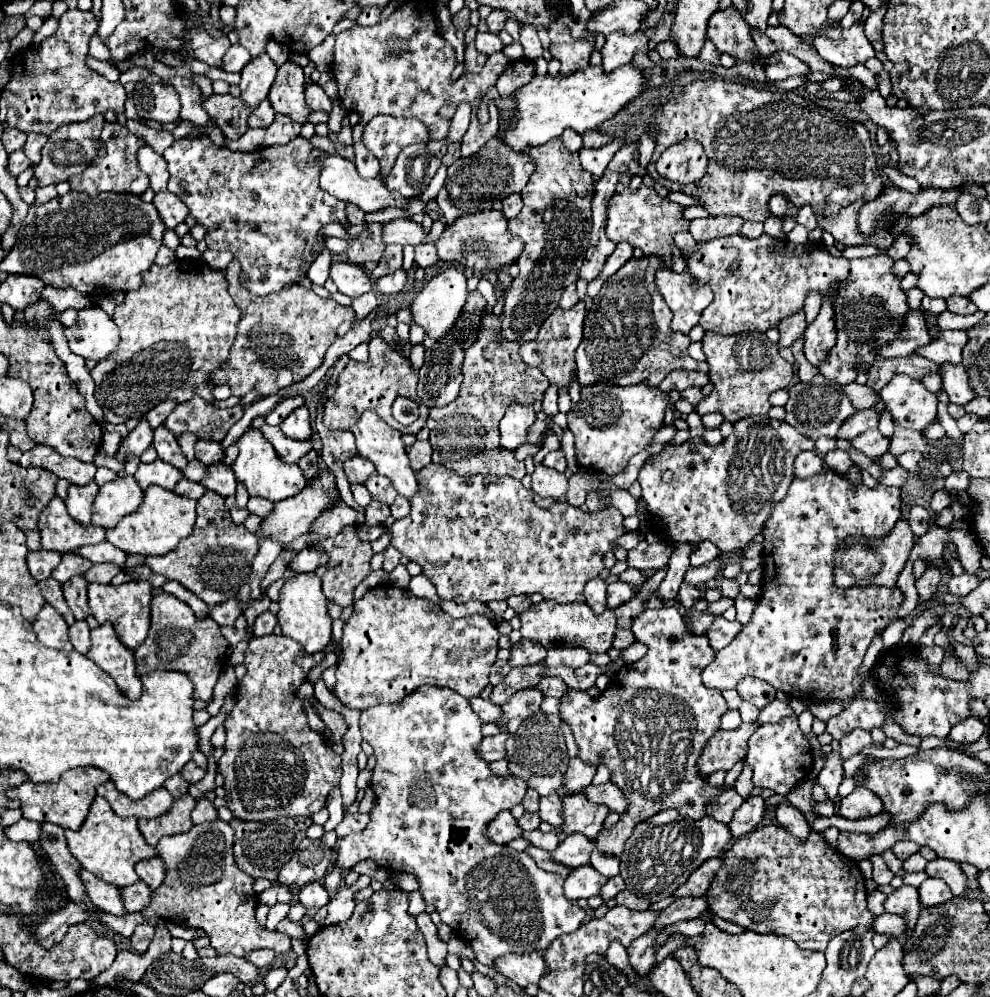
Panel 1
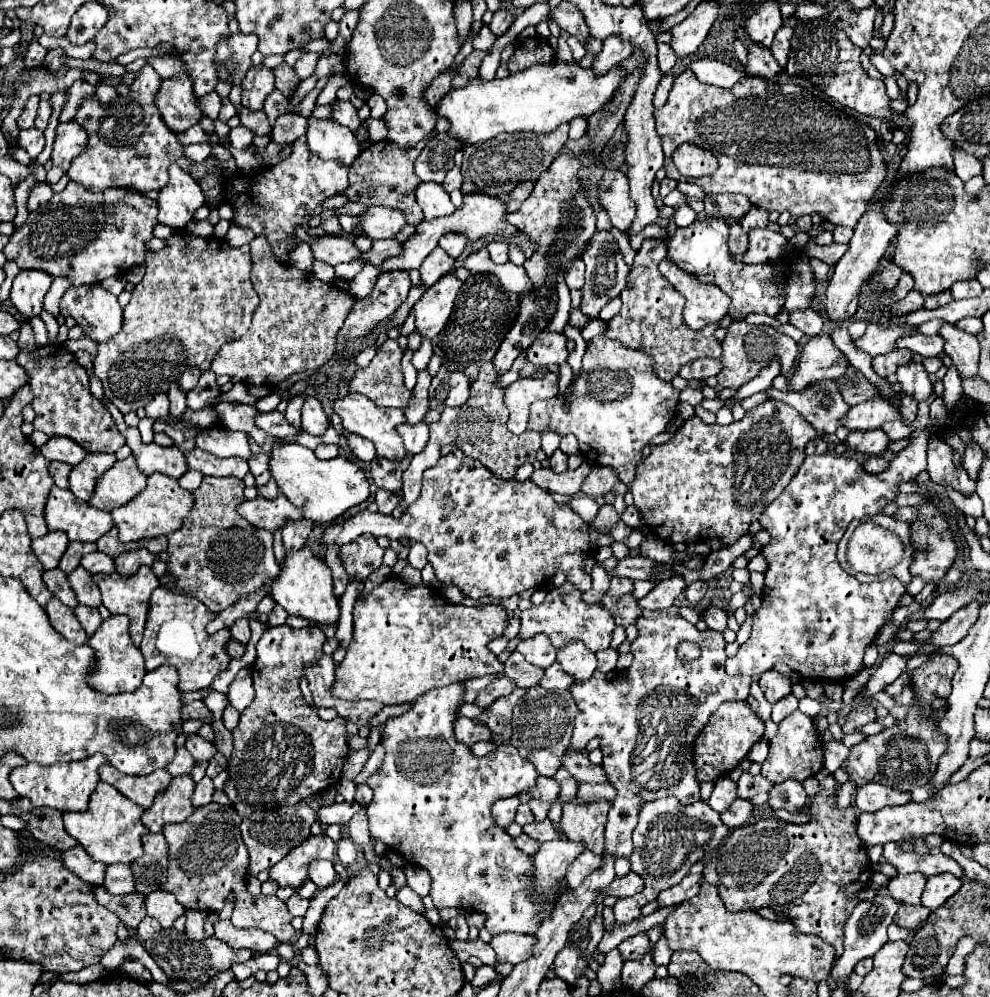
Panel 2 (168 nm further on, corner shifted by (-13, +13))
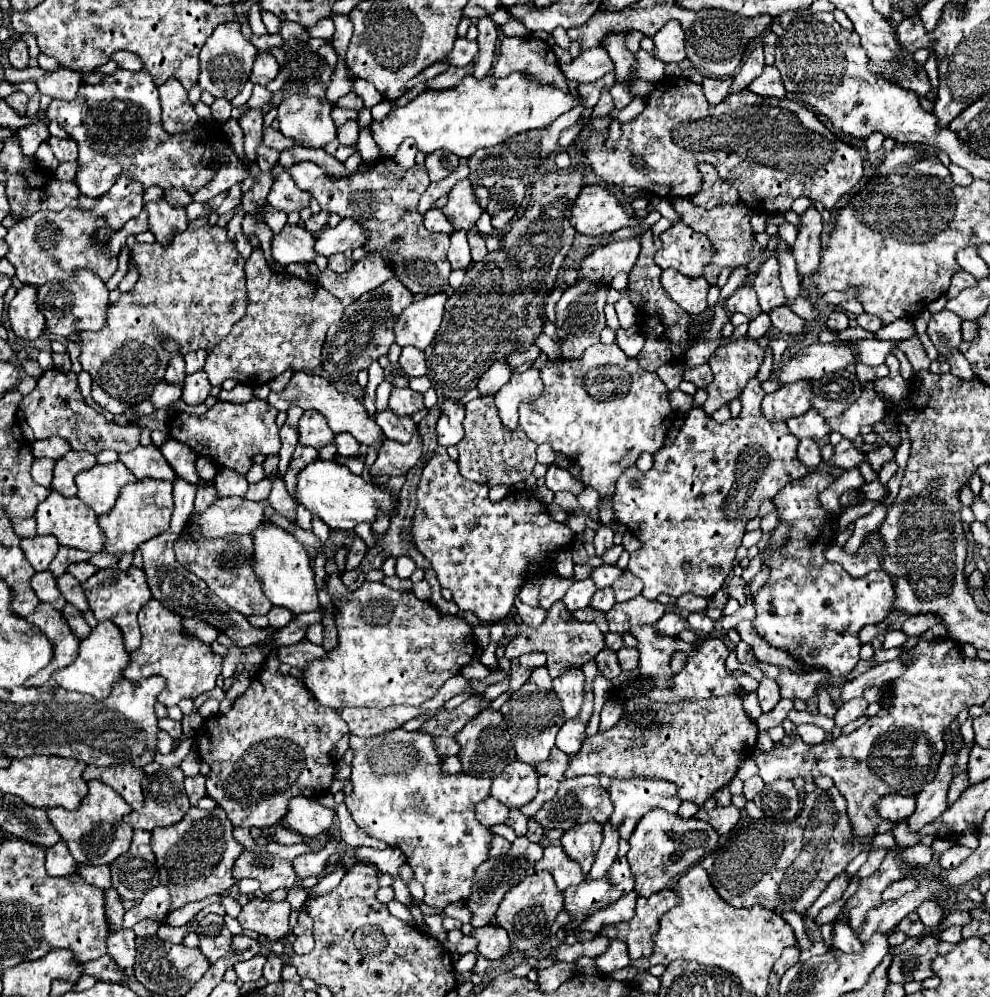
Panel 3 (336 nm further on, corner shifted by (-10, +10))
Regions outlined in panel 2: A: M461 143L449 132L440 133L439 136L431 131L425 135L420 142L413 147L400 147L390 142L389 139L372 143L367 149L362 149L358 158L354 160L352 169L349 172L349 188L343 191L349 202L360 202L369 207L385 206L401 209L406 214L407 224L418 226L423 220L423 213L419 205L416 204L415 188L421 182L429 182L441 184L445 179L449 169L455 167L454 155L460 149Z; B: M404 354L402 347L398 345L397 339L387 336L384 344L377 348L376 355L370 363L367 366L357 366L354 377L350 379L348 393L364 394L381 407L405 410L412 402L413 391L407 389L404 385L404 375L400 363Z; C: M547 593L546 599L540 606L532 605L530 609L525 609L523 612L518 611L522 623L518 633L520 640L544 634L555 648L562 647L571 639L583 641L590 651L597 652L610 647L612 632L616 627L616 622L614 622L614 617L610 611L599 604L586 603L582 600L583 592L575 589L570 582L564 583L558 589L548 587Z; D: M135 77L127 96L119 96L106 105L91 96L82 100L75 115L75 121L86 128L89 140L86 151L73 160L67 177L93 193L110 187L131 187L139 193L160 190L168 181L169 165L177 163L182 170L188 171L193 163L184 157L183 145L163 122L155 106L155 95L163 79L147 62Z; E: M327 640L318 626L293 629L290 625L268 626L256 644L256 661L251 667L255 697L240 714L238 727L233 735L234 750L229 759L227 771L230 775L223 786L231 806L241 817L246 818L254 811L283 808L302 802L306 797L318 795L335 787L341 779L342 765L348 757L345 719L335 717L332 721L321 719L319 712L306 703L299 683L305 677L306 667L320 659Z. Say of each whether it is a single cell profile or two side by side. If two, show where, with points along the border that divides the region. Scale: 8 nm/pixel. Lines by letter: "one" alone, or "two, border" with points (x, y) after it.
A: two, border (435, 136), (421, 149), (413, 161), (413, 171), (421, 181)
B: one
C: one
D: one
E: one

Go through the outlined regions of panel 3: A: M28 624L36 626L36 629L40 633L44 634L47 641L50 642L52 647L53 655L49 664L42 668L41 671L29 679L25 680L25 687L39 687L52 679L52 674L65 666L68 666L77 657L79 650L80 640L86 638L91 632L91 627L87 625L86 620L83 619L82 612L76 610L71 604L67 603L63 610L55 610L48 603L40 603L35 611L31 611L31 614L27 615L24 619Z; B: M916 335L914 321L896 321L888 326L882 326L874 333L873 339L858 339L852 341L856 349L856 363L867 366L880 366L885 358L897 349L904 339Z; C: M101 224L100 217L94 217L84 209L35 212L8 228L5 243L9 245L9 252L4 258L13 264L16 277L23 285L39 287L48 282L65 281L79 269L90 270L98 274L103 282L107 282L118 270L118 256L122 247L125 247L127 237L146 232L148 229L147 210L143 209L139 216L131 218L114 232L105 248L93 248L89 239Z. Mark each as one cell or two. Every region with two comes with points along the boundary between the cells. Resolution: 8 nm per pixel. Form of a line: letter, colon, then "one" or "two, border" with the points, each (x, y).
A: two, border (60, 611), (67, 627), (80, 639)
B: two, border (874, 336), (876, 339), (900, 342)
C: one

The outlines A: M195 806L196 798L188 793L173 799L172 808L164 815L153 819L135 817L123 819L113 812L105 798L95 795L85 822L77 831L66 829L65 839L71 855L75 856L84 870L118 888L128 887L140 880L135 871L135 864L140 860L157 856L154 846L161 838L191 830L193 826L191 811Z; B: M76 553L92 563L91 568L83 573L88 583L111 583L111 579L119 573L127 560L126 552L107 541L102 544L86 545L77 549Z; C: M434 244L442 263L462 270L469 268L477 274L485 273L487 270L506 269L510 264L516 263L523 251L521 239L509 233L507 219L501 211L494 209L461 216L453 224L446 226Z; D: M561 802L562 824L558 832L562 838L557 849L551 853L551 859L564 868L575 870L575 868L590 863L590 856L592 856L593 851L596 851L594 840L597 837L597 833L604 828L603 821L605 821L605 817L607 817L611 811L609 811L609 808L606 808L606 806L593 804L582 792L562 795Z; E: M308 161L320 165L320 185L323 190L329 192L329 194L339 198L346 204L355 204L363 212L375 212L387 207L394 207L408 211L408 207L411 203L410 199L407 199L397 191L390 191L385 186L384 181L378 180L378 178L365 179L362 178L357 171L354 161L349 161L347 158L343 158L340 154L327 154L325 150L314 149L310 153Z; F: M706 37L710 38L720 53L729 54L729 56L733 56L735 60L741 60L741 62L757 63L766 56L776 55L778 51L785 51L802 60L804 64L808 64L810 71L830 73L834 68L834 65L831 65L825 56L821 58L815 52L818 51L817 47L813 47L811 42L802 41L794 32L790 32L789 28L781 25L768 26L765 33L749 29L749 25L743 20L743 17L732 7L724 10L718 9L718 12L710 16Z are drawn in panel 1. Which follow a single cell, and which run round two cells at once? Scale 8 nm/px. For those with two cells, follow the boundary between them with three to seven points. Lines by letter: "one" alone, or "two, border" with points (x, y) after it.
A: two, border (138, 819), (138, 830), (142, 837), (153, 846)
B: two, border (92, 565), (111, 562), (120, 567)
C: one
D: two, border (562, 836), (580, 832), (593, 841)
E: one
F: two, border (750, 29), (750, 36), (762, 58)

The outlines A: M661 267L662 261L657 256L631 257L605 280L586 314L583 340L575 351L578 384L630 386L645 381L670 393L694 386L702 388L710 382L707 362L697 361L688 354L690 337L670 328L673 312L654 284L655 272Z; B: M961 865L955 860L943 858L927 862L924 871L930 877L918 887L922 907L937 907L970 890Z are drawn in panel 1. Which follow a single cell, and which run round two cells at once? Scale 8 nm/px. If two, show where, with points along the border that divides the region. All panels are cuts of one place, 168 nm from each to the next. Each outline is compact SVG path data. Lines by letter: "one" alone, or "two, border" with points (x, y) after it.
A: two, border (707, 373), (700, 370), (673, 369), (658, 386)
B: two, border (929, 877), (940, 879), (953, 896)

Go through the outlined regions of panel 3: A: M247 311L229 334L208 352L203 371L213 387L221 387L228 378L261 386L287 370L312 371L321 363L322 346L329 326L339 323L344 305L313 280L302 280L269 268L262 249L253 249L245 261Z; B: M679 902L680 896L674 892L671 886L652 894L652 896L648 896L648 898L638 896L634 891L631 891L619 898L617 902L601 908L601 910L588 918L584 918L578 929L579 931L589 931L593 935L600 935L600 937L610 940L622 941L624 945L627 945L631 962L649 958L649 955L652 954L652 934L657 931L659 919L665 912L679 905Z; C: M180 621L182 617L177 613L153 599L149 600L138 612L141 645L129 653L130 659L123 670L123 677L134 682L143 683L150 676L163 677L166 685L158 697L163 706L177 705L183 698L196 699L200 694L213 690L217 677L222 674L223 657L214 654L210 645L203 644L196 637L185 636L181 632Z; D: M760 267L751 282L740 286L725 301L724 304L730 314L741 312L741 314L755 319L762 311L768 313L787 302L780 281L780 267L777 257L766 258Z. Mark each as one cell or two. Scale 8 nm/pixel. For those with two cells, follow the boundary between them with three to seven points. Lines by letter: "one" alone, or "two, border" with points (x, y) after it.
A: one
B: two, border (638, 896), (633, 913), (625, 921), (607, 922), (598, 934)
C: one
D: two, border (751, 282), (756, 297), (761, 311)

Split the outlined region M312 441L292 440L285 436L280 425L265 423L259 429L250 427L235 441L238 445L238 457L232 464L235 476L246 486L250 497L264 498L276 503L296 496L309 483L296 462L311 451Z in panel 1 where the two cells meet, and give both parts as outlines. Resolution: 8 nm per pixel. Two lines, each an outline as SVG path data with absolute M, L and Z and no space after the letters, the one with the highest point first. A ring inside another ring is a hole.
M263 424L259 427L259 431L263 433L266 440L273 445L279 459L285 461L285 463L296 463L309 453L312 449L312 441L298 441L292 440L288 436L285 436L281 430L280 425Z
M250 427L235 442L238 445L238 457L232 464L232 468L238 481L246 486L250 497L264 498L276 503L296 496L307 487L309 482L301 467L296 463L285 463L280 460L273 445L266 440L259 429Z

